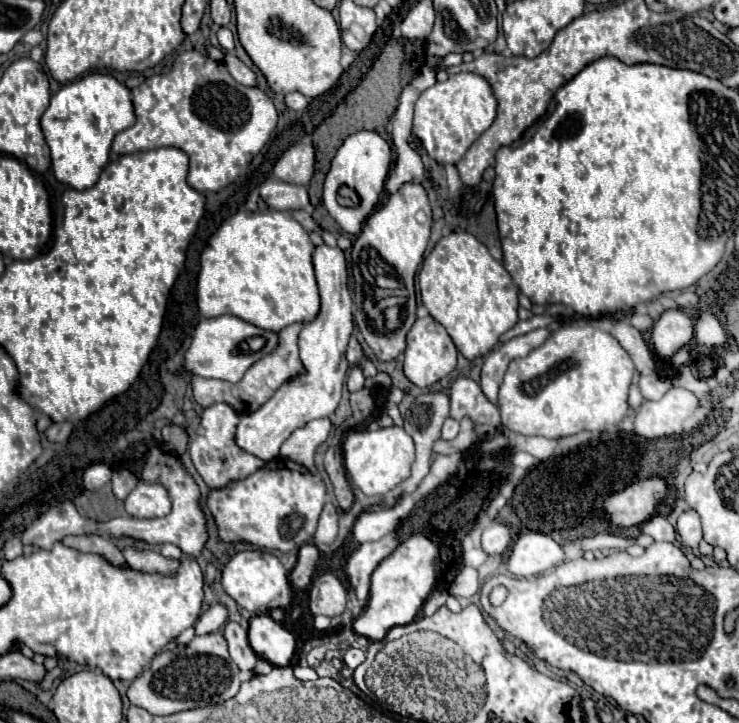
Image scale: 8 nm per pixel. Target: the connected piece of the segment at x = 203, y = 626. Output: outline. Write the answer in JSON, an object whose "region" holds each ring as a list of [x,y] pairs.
{"region":[[[216,604],[198,618],[198,622],[194,624],[194,630],[198,636],[210,634],[210,632],[216,632],[218,628],[222,628],[226,624],[226,620],[228,620],[228,610],[220,604]]]}

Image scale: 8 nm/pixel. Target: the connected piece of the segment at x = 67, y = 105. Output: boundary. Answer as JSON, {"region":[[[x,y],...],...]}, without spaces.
{"region":[[[88,74],[62,86],[62,90],[52,96],[50,106],[42,116],[42,132],[52,154],[52,170],[56,180],[72,186],[74,190],[92,188],[108,164],[114,136],[132,124],[134,108],[130,90],[116,78],[108,74]]]}

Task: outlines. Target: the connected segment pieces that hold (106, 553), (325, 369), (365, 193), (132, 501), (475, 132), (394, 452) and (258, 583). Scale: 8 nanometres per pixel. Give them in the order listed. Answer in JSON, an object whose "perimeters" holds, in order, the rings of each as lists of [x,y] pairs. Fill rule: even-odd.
{"perimeters":[[[[66,536],[62,540],[64,546],[70,546],[74,550],[86,552],[86,554],[98,554],[102,556],[106,562],[114,564],[114,566],[128,566],[126,558],[122,556],[122,552],[116,548],[114,542],[110,542],[104,536]]],[[[326,244],[316,246],[312,258],[314,258],[314,270],[316,270],[316,282],[320,288],[322,306],[320,306],[320,314],[316,316],[316,320],[304,324],[300,332],[300,340],[298,340],[300,360],[306,368],[306,374],[284,384],[256,412],[244,414],[234,434],[234,442],[242,452],[258,456],[264,462],[274,460],[278,456],[282,442],[296,428],[302,428],[306,422],[314,418],[330,416],[342,398],[342,386],[344,386],[344,378],[348,372],[348,362],[346,362],[344,352],[346,352],[348,338],[354,328],[354,320],[352,320],[354,304],[348,292],[346,258],[342,250],[330,248]]],[[[366,130],[356,132],[356,134],[348,136],[344,140],[344,144],[338,148],[338,152],[332,160],[332,168],[324,182],[322,200],[324,200],[324,206],[330,212],[330,216],[340,224],[340,228],[344,232],[358,234],[358,230],[362,228],[362,218],[366,218],[366,214],[372,214],[372,210],[378,206],[380,196],[384,194],[384,182],[388,178],[390,164],[392,164],[392,148],[388,142],[384,142],[384,138],[378,132],[366,132]],[[340,186],[348,186],[348,188],[356,190],[360,196],[360,206],[340,210],[340,206],[336,202],[336,194],[338,194]]],[[[138,480],[138,486],[126,498],[126,512],[134,518],[158,518],[172,510],[168,490],[160,482]]],[[[460,72],[444,82],[426,88],[414,108],[412,134],[422,142],[422,148],[440,164],[456,164],[466,150],[492,126],[496,118],[496,98],[486,78],[476,72]]],[[[380,428],[380,430],[364,430],[364,432],[348,432],[344,438],[344,466],[350,480],[366,494],[366,496],[382,496],[394,490],[400,482],[404,482],[416,460],[414,440],[406,434],[404,428]]],[[[246,550],[234,554],[222,568],[222,588],[232,596],[242,608],[252,614],[264,614],[274,608],[286,608],[292,602],[292,584],[282,562],[270,552]]]]}

